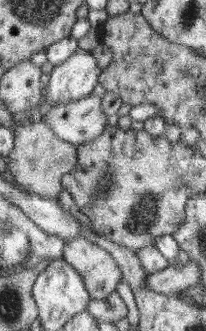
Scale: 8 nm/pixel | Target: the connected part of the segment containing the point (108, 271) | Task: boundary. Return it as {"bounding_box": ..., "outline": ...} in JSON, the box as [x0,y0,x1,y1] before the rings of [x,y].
{"bounding_box":[65,235,123,300],"outline":[[[82,235],[66,245],[65,258],[77,268],[90,299],[102,300],[116,291],[123,271],[105,247]]]}

